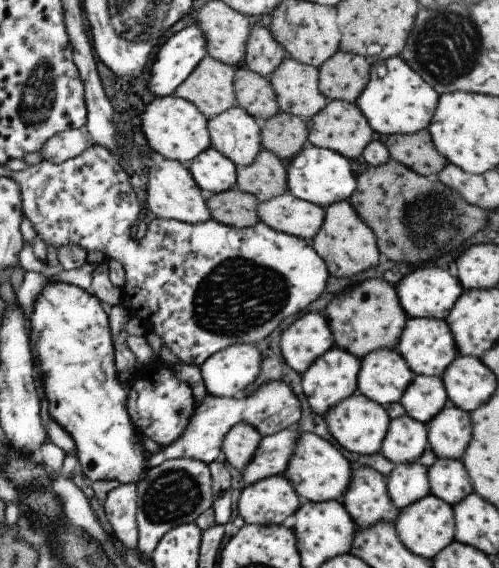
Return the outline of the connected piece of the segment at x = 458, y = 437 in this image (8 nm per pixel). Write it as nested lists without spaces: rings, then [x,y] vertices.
[[[452,404],[444,405],[424,426],[427,428],[428,449],[434,452],[436,458],[459,459],[470,440],[470,417],[466,411]]]

